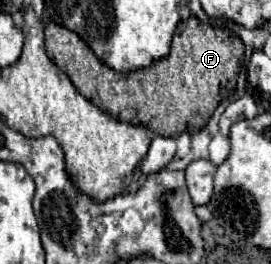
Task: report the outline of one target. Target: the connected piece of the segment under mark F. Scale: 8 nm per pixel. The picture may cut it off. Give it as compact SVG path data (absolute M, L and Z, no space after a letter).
M189 16L177 26L167 56L149 68L127 74L105 66L73 30L55 22L45 26L45 48L49 58L71 78L75 88L103 112L117 120L149 126L157 134L171 138L181 132L197 132L207 124L221 102L221 86L227 78L236 83L245 52L239 36L235 36L233 50L233 34L229 28L215 28L195 16Z

